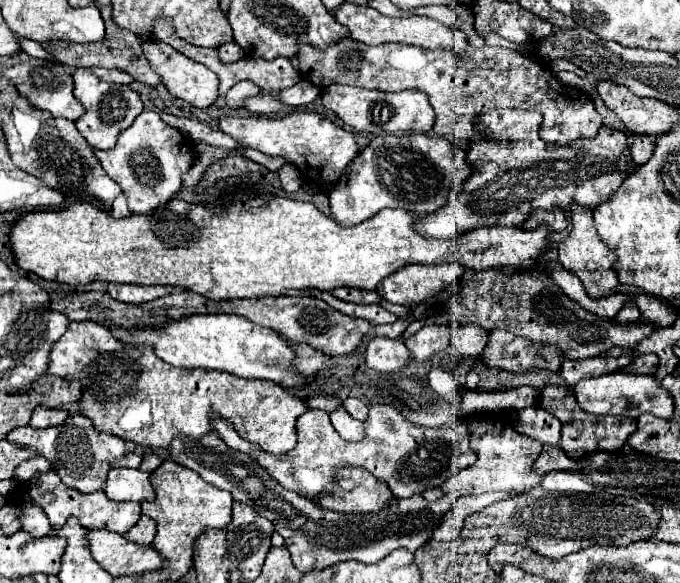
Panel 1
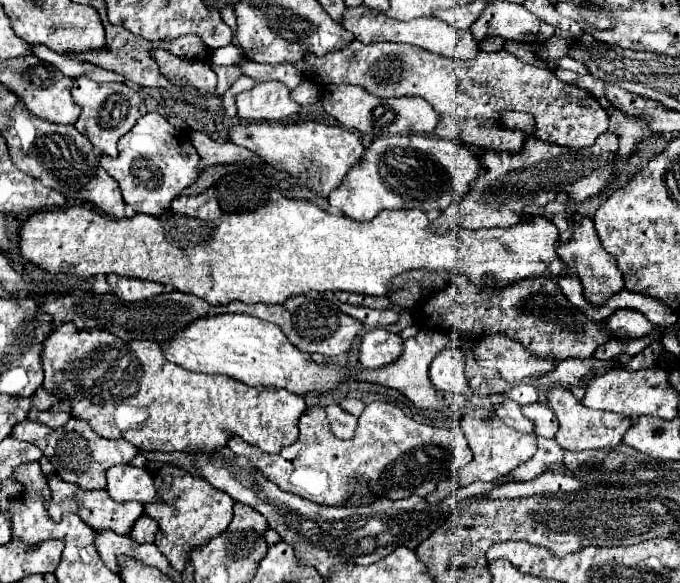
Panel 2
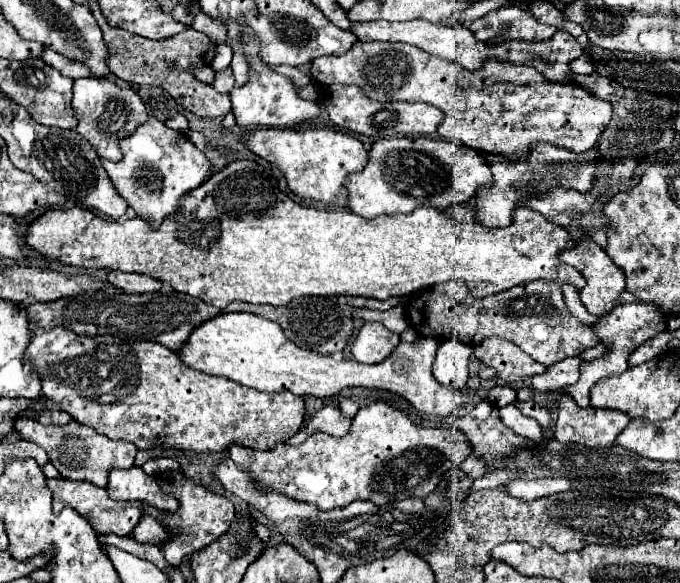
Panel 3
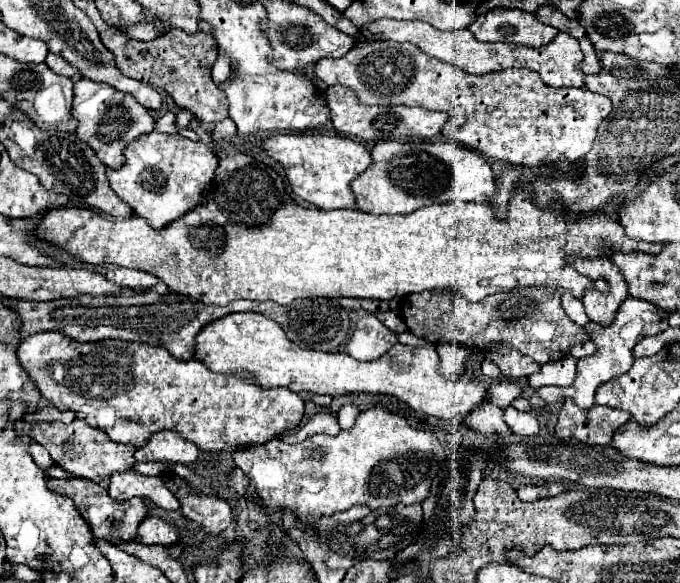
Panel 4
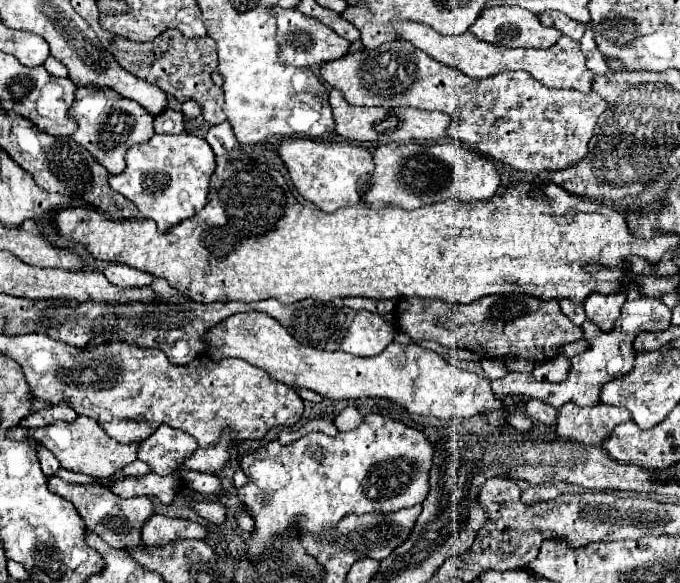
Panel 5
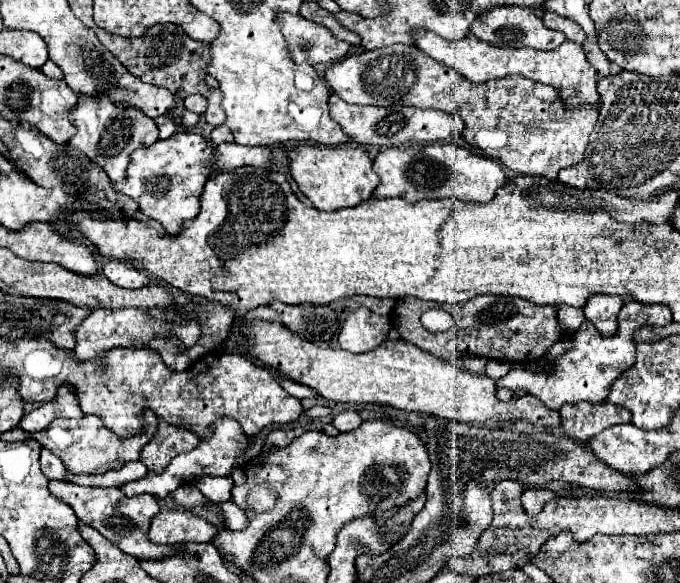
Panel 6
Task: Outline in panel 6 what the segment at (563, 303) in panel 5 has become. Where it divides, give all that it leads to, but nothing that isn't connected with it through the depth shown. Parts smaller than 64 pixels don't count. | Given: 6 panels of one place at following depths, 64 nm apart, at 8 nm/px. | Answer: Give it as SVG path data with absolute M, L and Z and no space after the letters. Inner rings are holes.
M562 304L562 306L558 308L558 320L560 320L562 326L566 326L566 328L570 328L570 330L576 330L576 328L580 328L580 324L582 324L586 318L584 318L582 308L568 308L566 304Z

